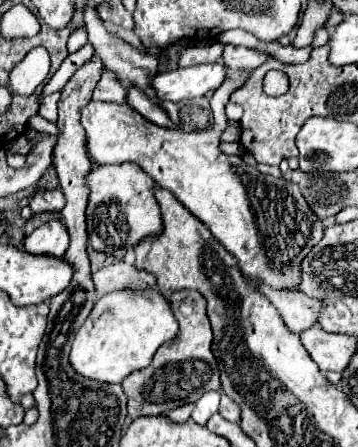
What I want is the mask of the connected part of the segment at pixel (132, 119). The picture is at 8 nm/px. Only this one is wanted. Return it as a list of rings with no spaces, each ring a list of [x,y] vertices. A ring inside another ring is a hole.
[[[232,71],[232,77],[224,81],[224,85],[212,95],[212,113],[214,113],[214,127],[210,131],[194,131],[186,133],[180,129],[160,127],[146,121],[140,113],[136,113],[130,105],[118,103],[104,103],[104,101],[90,101],[86,107],[80,109],[80,123],[86,131],[86,151],[92,163],[96,165],[112,165],[132,161],[140,165],[148,177],[162,189],[168,189],[190,213],[194,213],[200,221],[208,225],[212,235],[224,245],[228,253],[232,253],[238,261],[240,273],[254,283],[256,287],[268,285],[272,289],[286,289],[298,291],[300,275],[302,275],[302,259],[310,253],[310,249],[324,237],[324,225],[318,215],[310,209],[304,195],[300,193],[298,185],[276,179],[272,175],[264,175],[258,169],[246,165],[238,155],[226,155],[220,151],[220,133],[226,129],[226,115],[224,105],[236,87],[244,81],[244,73]]]

